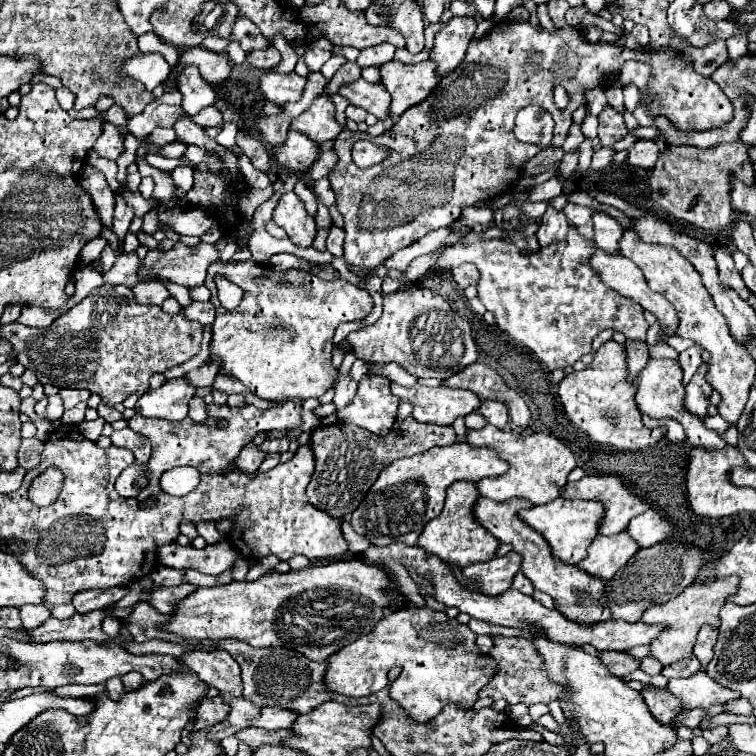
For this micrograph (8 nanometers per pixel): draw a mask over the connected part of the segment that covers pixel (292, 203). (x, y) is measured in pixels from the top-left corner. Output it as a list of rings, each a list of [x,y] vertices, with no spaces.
[[[296,193],[282,195],[274,209],[274,221],[288,233],[290,241],[298,247],[310,247],[316,237],[316,221],[304,209],[304,203]]]

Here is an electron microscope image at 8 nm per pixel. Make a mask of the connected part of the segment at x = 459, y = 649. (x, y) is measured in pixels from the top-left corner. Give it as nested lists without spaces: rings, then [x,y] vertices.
[[[406,607],[388,613],[368,635],[360,637],[352,645],[340,649],[328,659],[326,685],[330,691],[348,697],[368,697],[380,689],[390,689],[390,697],[400,703],[408,715],[416,721],[430,721],[436,717],[444,703],[456,703],[462,709],[470,709],[478,701],[478,691],[496,675],[498,665],[490,655],[484,655],[476,645],[476,633],[468,625],[460,625],[444,611],[428,607]]]

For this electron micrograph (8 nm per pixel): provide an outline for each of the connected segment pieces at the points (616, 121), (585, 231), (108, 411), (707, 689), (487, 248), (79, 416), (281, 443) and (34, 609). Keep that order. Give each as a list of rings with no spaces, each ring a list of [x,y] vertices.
[[[606,107],[602,111],[602,115],[598,117],[598,121],[600,121],[598,139],[602,145],[614,145],[616,141],[620,141],[628,135],[624,117],[620,113],[616,113],[612,107]]]
[[[568,203],[562,211],[568,217],[568,223],[574,225],[584,237],[588,237],[588,239],[594,237],[594,225],[592,225],[592,213],[594,211],[590,207],[582,207],[582,205]]]
[[[102,403],[98,405],[98,415],[100,415],[106,423],[114,423],[114,421],[122,419],[122,413],[120,413],[118,409],[114,409],[114,407],[104,407]]]
[[[698,671],[696,675],[686,679],[670,679],[668,691],[676,695],[686,709],[712,707],[716,703],[728,703],[740,697],[740,693],[724,689],[722,685],[712,681],[712,677],[708,677],[704,671]]]
[[[570,227],[568,235],[562,241],[554,241],[534,255],[522,255],[518,249],[508,249],[502,245],[502,241],[456,243],[454,247],[446,249],[440,255],[436,265],[450,267],[474,263],[480,271],[480,279],[476,285],[478,299],[490,313],[494,313],[498,329],[504,331],[508,337],[520,341],[524,347],[528,347],[552,371],[572,367],[582,355],[590,353],[592,339],[604,329],[620,331],[626,335],[626,339],[646,339],[648,323],[642,315],[640,305],[628,297],[622,297],[614,289],[608,289],[608,285],[600,281],[600,275],[590,265],[590,257],[594,251],[596,251],[594,241],[584,239],[574,227]]]
[[[82,401],[82,403],[78,403],[76,407],[72,407],[72,409],[68,409],[66,413],[64,413],[64,423],[70,423],[70,425],[78,425],[78,423],[82,423],[84,421],[84,411],[86,411],[86,403]]]
[[[288,437],[268,439],[268,441],[262,443],[262,449],[266,451],[266,455],[272,455],[272,453],[284,453],[284,451],[288,451]]]
[[[22,605],[20,617],[24,623],[24,629],[34,629],[36,625],[42,625],[50,617],[50,609],[46,605]]]

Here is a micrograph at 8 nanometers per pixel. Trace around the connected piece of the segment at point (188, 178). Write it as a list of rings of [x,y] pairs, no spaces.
[[[182,165],[182,167],[174,169],[174,171],[172,171],[172,177],[174,177],[176,187],[178,187],[178,189],[182,189],[184,193],[194,185],[194,173],[192,173],[192,169],[188,169],[186,165]]]

